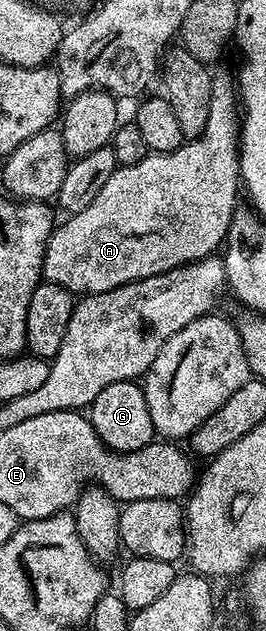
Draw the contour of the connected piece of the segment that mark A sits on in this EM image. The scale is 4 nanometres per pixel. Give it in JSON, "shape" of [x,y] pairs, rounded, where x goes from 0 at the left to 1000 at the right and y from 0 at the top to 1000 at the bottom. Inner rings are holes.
{"shape":[[[816,113],[801,116],[793,177],[778,182],[778,201],[763,201],[763,208],[748,216],[699,222],[658,239],[639,242],[560,242],[530,255],[511,255],[489,261],[444,260],[429,266],[417,284],[402,284],[402,290],[387,290],[372,309],[357,309],[357,315],[342,315],[342,322],[327,322],[327,328],[312,328],[312,334],[248,342],[241,345],[244,352],[233,357],[226,352],[203,361],[199,371],[184,374],[184,384],[169,387],[169,409],[154,423],[165,444],[237,453],[256,464],[331,468],[417,461],[451,452],[474,452],[523,442],[553,442],[568,436],[624,433],[677,420],[699,420],[767,407],[805,406],[835,393],[861,365],[861,355],[876,345],[876,333],[895,330],[891,306],[898,312],[898,149],[880,117],[872,114],[823,116]]]}

